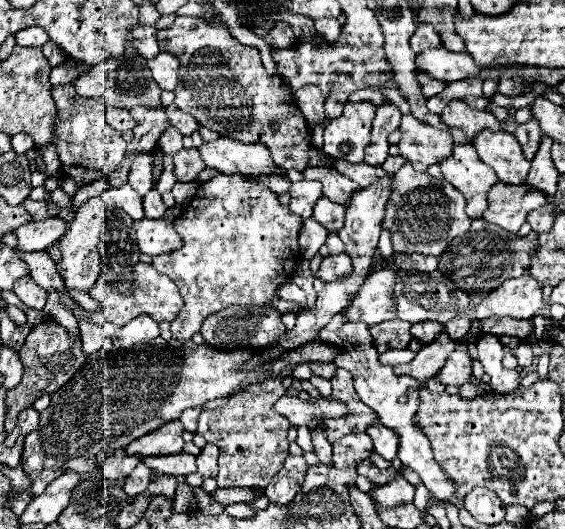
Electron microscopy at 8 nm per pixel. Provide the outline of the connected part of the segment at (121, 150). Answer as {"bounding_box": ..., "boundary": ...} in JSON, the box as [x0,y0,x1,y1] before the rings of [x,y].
{"bounding_box":[51,85,125,187],"boundary":[[[57,85],[51,87],[51,95],[57,107],[55,125],[53,125],[53,143],[57,147],[57,155],[61,161],[61,173],[77,179],[77,185],[83,187],[97,179],[107,177],[111,171],[119,167],[125,157],[125,139],[123,133],[115,131],[105,119],[105,101],[103,99],[85,99],[77,95],[75,87]]]}

